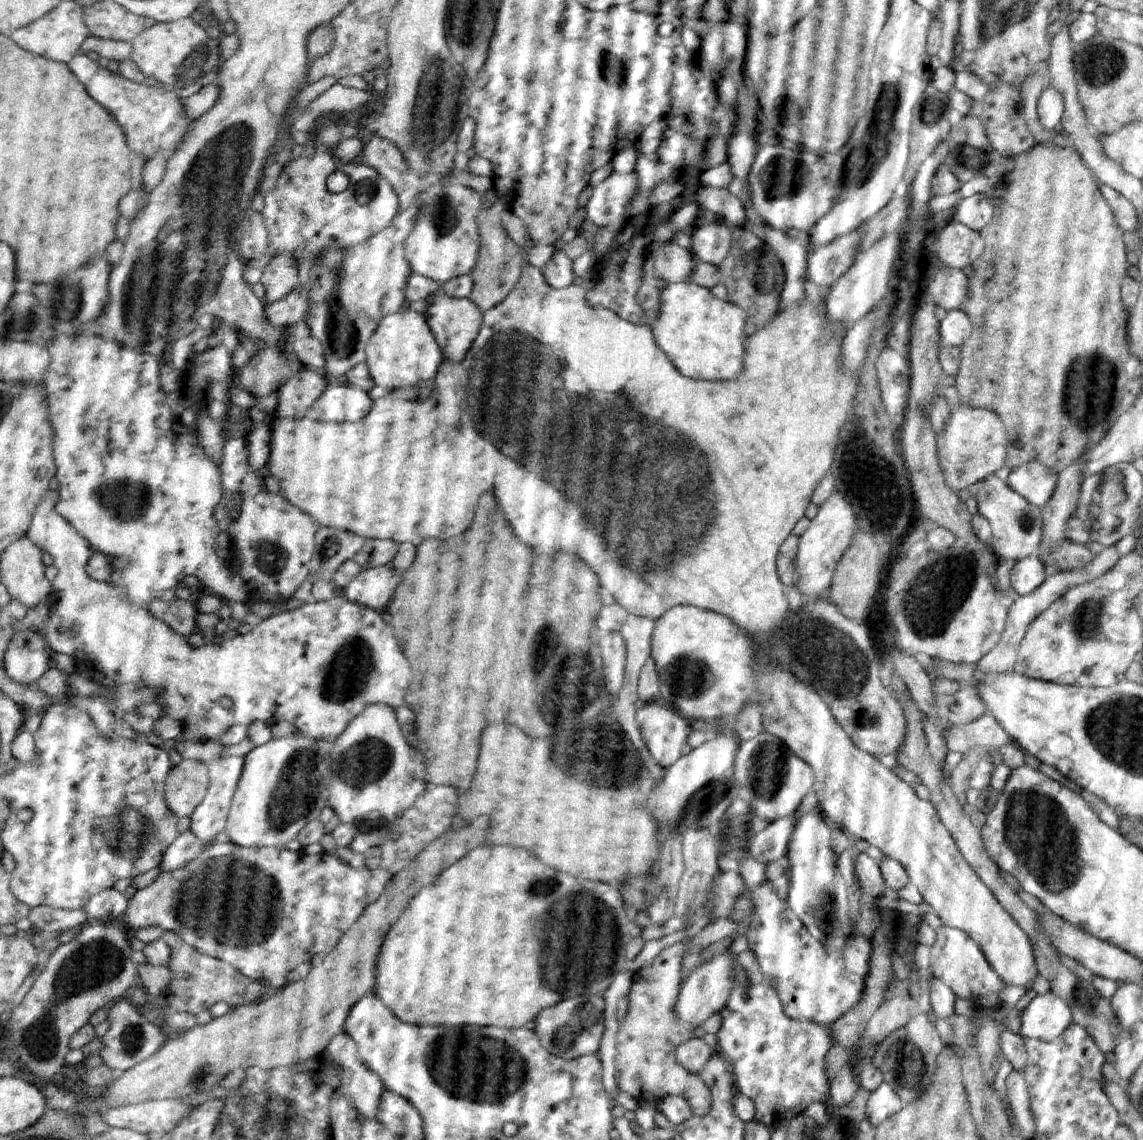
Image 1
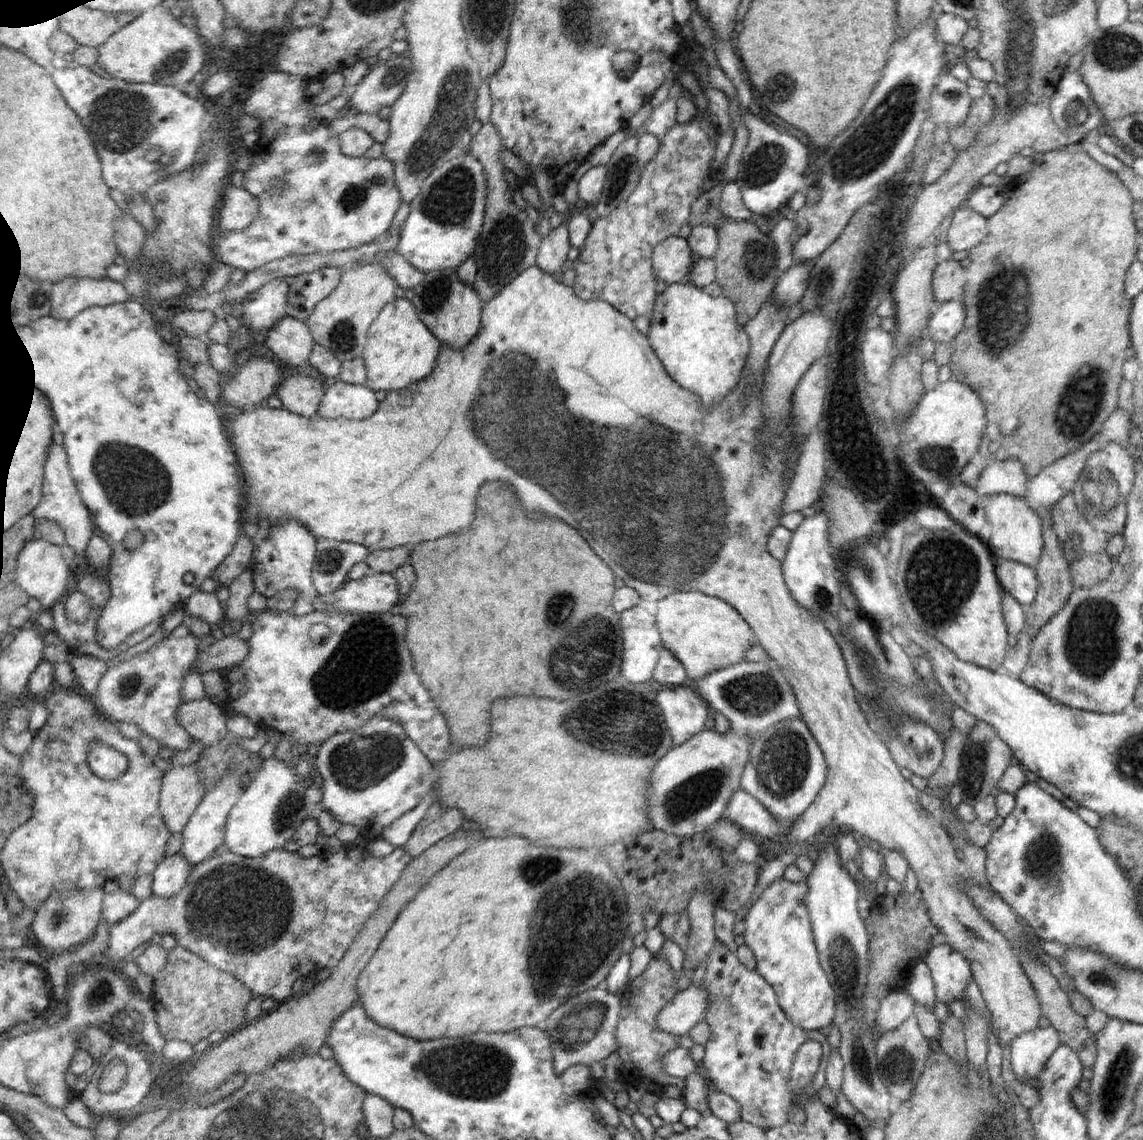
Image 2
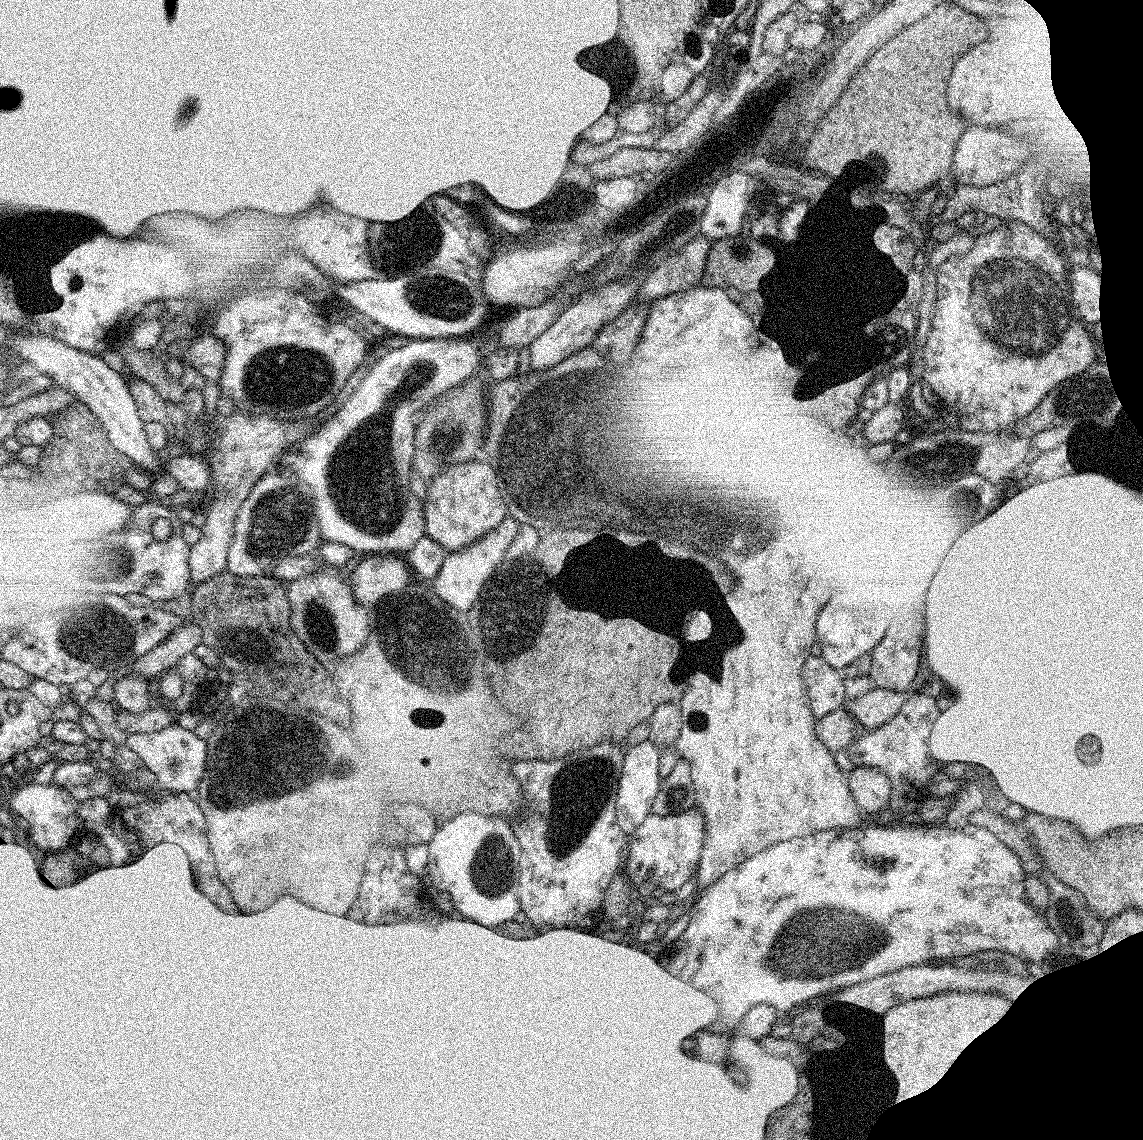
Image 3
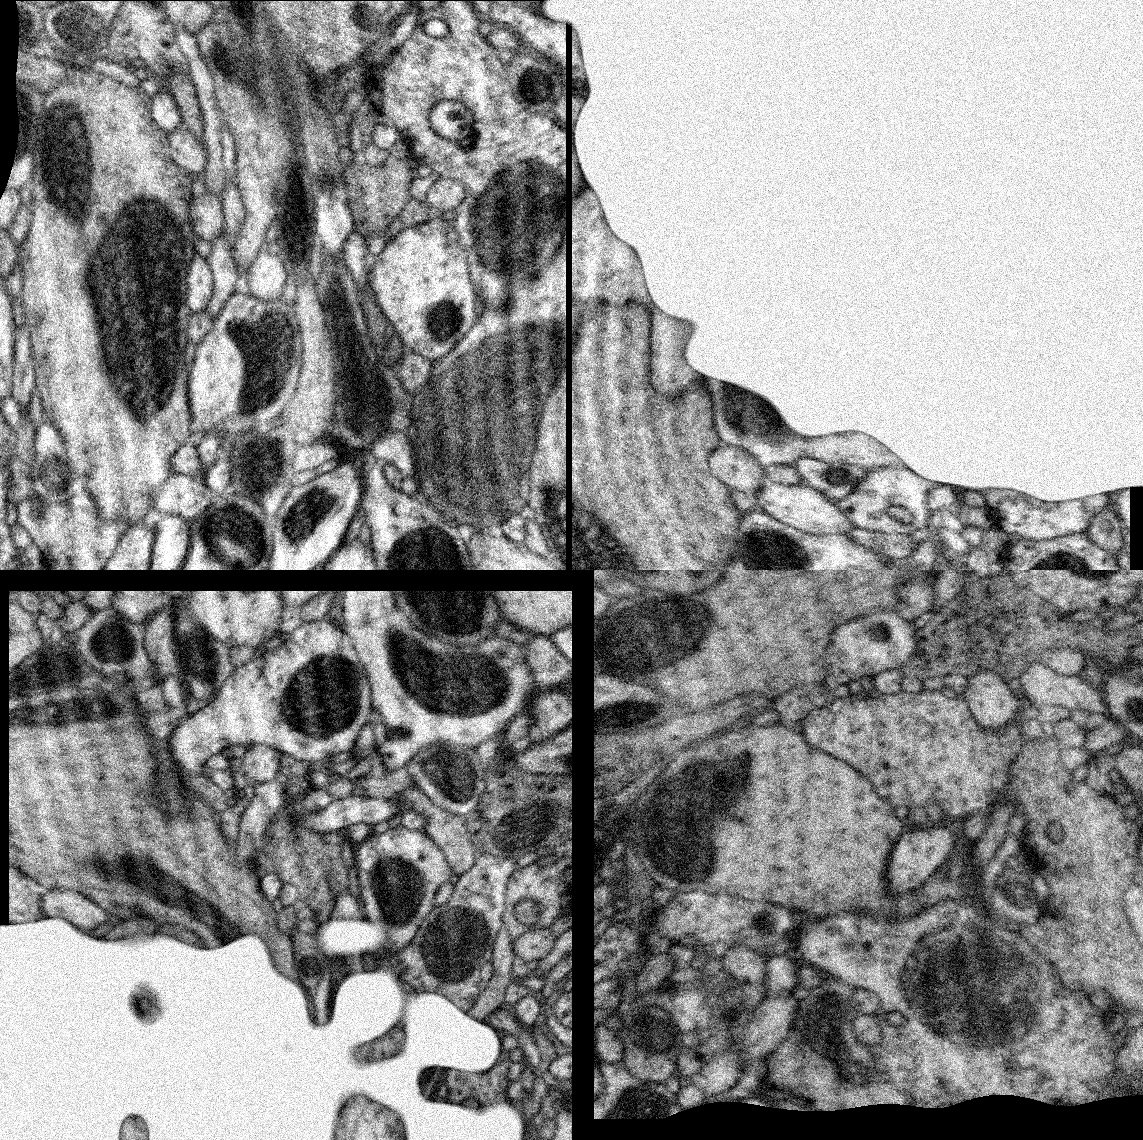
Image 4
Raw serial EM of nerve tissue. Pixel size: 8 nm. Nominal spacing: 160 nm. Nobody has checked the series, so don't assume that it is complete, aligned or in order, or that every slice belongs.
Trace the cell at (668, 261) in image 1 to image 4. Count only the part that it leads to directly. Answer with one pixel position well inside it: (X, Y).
(447, 195)

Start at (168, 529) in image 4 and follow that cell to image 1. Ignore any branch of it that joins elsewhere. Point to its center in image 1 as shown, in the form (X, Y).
(1026, 576)

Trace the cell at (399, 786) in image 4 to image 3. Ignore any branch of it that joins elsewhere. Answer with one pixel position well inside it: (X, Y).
(188, 469)

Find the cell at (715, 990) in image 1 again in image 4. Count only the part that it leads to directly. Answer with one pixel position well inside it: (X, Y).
(532, 946)

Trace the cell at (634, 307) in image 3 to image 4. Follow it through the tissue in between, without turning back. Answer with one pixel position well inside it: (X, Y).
(414, 372)

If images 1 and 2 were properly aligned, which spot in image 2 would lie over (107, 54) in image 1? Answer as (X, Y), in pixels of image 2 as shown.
(71, 53)

